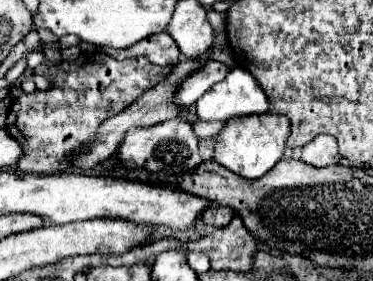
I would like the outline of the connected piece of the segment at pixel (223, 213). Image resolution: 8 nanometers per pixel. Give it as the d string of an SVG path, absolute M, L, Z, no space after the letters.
M212 206L212 208L206 208L202 214L202 218L214 226L226 226L226 224L230 224L230 220L234 216L236 216L234 210L228 206Z

